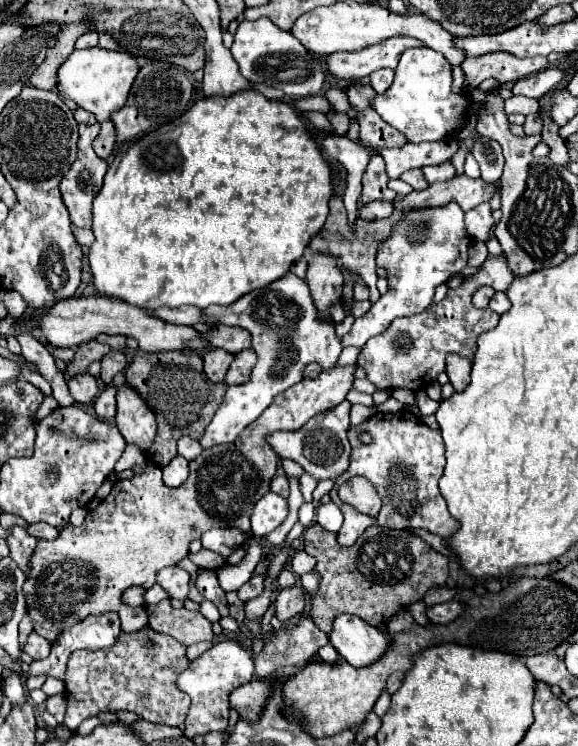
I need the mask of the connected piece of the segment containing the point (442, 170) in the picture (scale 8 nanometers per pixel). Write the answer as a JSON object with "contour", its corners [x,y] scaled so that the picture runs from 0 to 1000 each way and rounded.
{"contour":[[[777,216],[763,218],[763,221],[746,221],[746,224],[732,224],[732,235],[739,240],[739,245],[756,245],[756,243],[773,243],[787,237],[787,227]]]}

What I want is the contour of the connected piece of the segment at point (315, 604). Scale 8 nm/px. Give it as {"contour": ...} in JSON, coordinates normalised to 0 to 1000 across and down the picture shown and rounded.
{"contour":[[[545,701],[524,714],[524,725],[528,725],[524,736],[548,749],[545,763],[559,773],[552,784],[552,795],[538,800],[538,824],[542,824],[542,832],[552,838],[552,843],[562,846],[566,851],[576,846],[576,827],[593,822],[621,824],[631,835],[645,840],[670,838],[676,827],[683,827],[701,814],[728,806],[742,790],[770,784],[777,773],[777,747],[746,736],[725,717],[718,717],[708,709],[670,709],[659,704],[642,704],[618,723],[614,731],[593,733],[593,731],[583,731],[583,714],[562,712],[552,701]]]}

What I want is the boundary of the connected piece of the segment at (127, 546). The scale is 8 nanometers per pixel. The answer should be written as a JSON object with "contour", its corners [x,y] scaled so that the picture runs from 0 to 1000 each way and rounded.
{"contour":[[[576,492],[569,497],[555,497],[545,508],[524,508],[514,516],[500,519],[493,527],[479,529],[472,543],[452,559],[410,586],[400,597],[372,597],[365,602],[355,602],[348,613],[327,621],[327,642],[306,653],[292,655],[279,642],[275,626],[254,626],[247,634],[234,634],[230,642],[202,645],[189,661],[185,669],[175,672],[175,677],[151,688],[147,701],[137,706],[116,704],[106,709],[102,720],[92,725],[67,723],[64,736],[57,739],[57,747],[50,752],[54,765],[47,771],[47,779],[40,784],[43,800],[47,800],[47,822],[57,832],[57,846],[64,846],[81,859],[95,859],[99,851],[126,838],[133,832],[154,827],[154,824],[175,824],[185,819],[202,819],[209,827],[213,843],[247,843],[254,838],[254,822],[251,814],[220,814],[209,808],[209,795],[230,784],[237,787],[265,787],[272,779],[272,768],[285,760],[306,757],[317,747],[327,744],[327,731],[337,723],[348,723],[348,717],[369,706],[410,706],[417,712],[431,712],[431,693],[438,685],[438,677],[452,664],[465,658],[465,647],[479,631],[479,607],[472,607],[472,599],[462,594],[462,586],[476,578],[514,578],[521,575],[535,562],[542,562],[552,554],[569,551],[573,546],[597,538],[597,529],[607,521],[611,513],[611,497],[607,492]]]}

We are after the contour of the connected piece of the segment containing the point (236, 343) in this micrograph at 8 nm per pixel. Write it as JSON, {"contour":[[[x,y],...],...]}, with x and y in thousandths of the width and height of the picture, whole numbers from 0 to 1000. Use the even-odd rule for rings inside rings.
{"contour":[[[379,436],[369,444],[355,446],[355,454],[358,452],[362,452],[362,460],[369,465],[382,465],[382,468],[389,468],[396,473],[410,473],[410,471],[420,471],[420,468],[431,468],[434,465],[431,444],[424,444],[417,438]]]}

